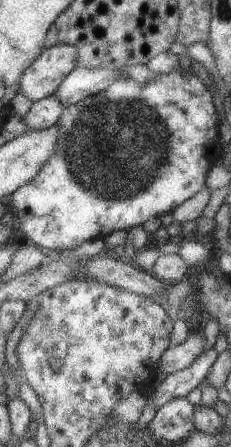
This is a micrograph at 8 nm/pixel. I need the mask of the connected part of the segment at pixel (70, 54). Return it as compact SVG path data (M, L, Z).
M58 42L41 51L41 54L21 72L17 80L19 94L29 100L39 100L53 95L61 80L77 67L77 50L69 44Z

